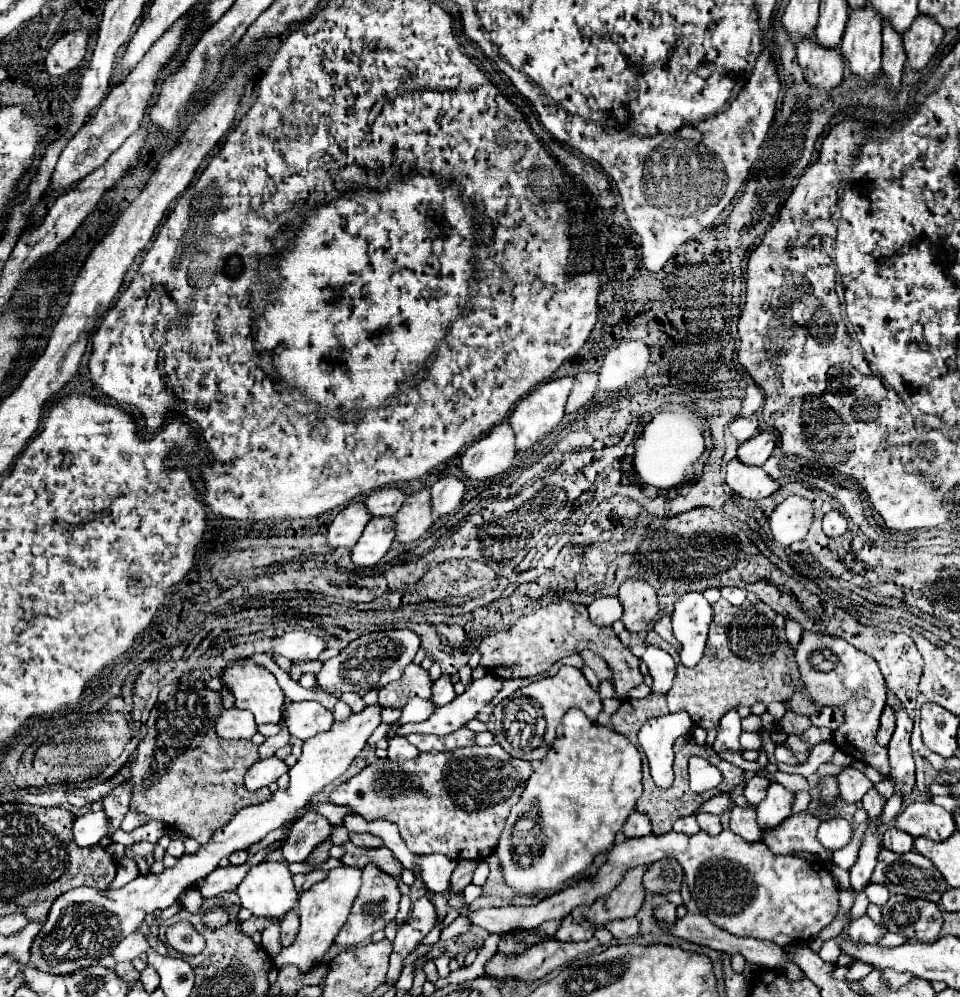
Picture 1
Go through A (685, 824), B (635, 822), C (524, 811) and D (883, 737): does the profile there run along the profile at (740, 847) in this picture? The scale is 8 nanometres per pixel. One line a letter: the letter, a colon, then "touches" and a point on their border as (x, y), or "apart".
A: touches (685, 833)
B: touches (639, 836)
C: touches (555, 892)
D: apart

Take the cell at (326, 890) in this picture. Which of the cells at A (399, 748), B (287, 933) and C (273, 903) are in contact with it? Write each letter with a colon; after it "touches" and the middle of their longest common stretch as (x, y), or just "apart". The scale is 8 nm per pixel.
A: apart
B: touches (297, 930)
C: touches (297, 900)

